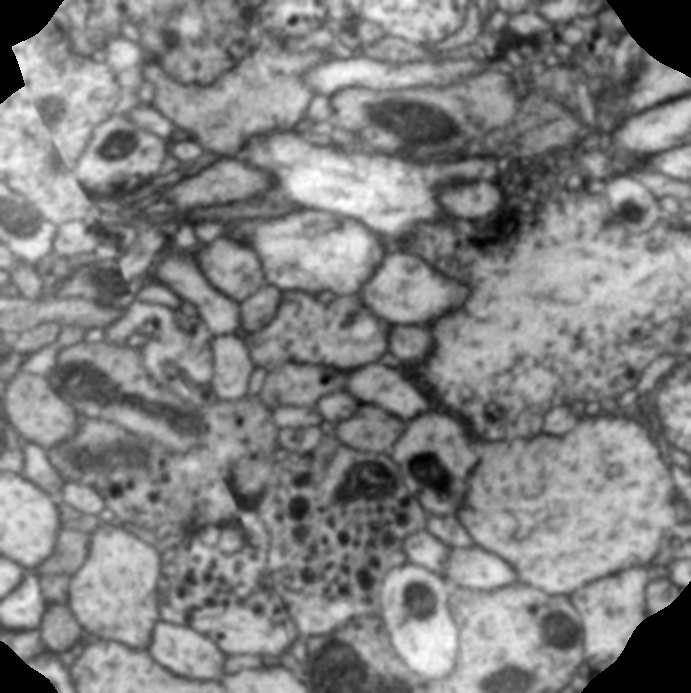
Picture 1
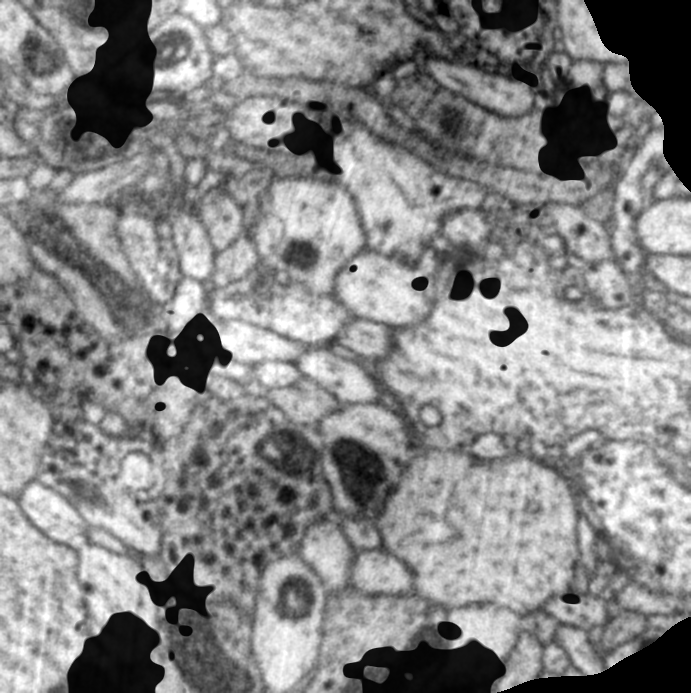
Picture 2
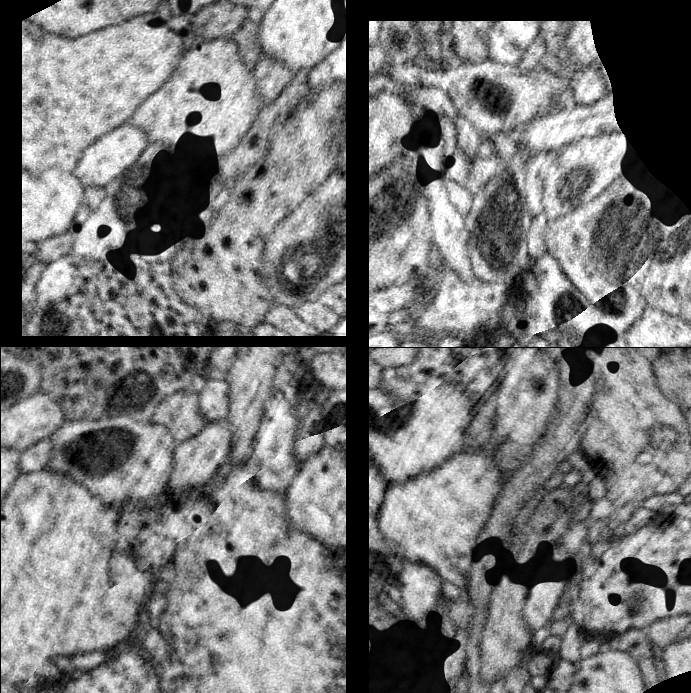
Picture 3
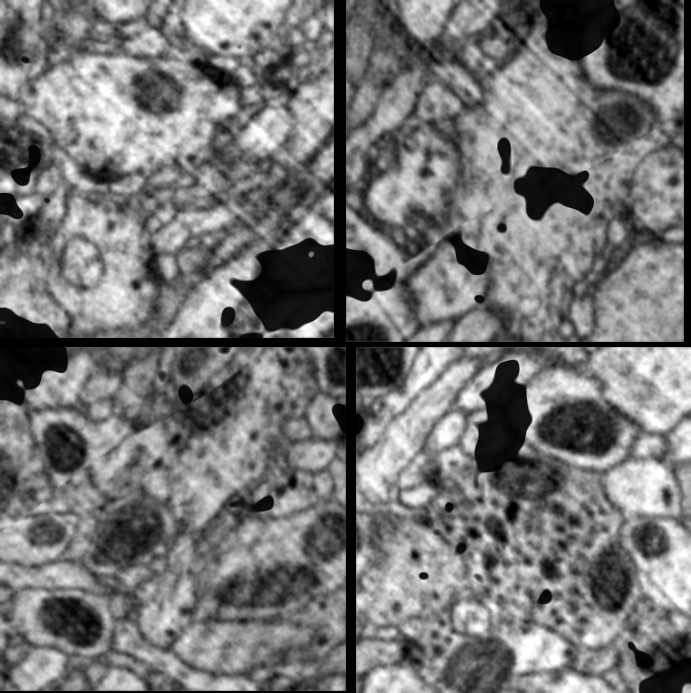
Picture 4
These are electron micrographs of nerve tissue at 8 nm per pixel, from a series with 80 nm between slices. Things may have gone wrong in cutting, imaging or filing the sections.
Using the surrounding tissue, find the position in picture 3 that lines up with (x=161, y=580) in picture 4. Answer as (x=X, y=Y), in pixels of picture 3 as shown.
(x=450, y=185)

